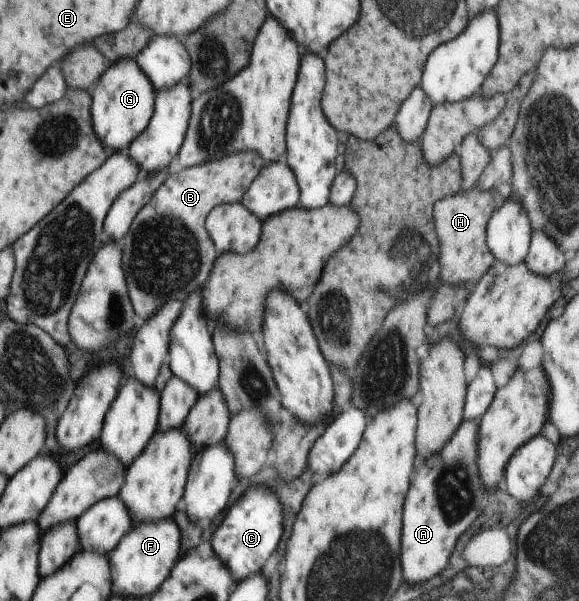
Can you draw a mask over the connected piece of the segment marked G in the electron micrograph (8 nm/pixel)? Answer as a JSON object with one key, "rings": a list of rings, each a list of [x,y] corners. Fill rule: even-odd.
{"rings":[[[129,57],[107,64],[101,79],[91,89],[91,93],[95,133],[99,135],[103,147],[109,152],[125,151],[137,135],[140,135],[149,125],[157,98],[155,87],[147,79],[147,75],[143,75],[143,71],[135,63],[135,58]]]}

